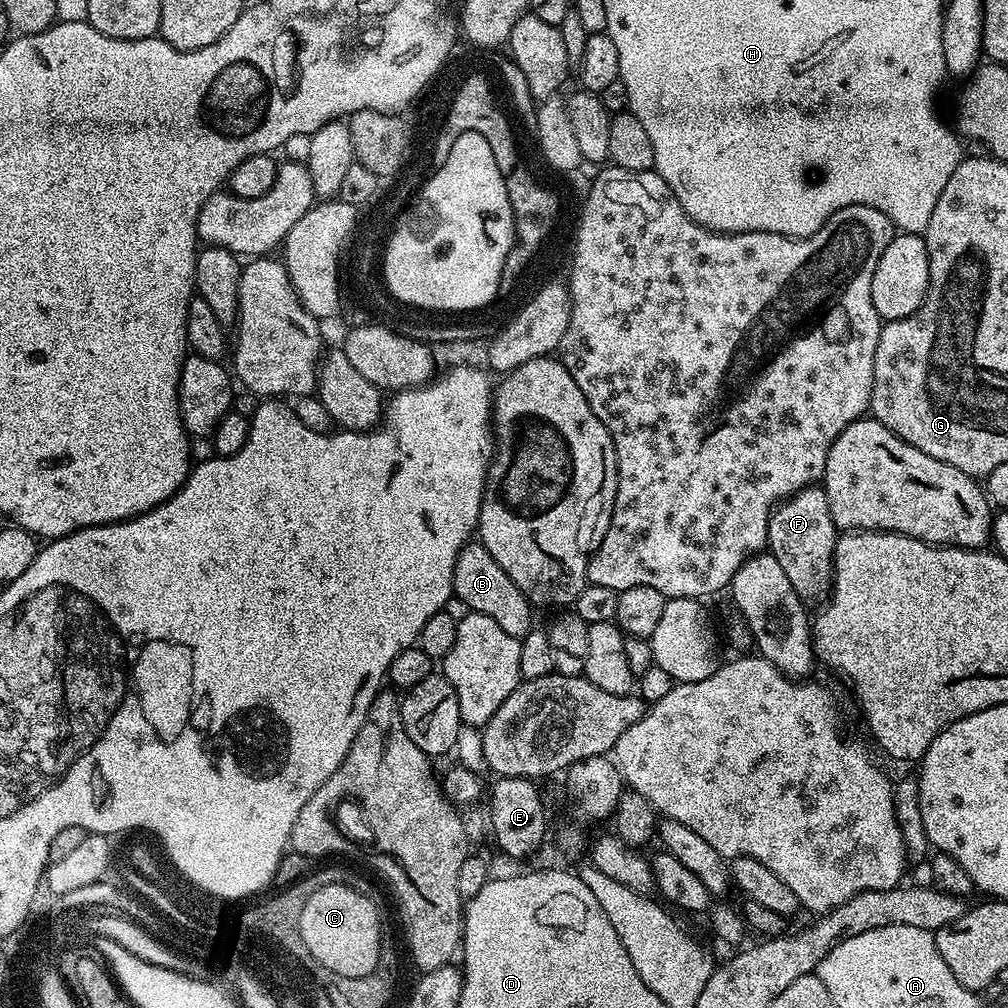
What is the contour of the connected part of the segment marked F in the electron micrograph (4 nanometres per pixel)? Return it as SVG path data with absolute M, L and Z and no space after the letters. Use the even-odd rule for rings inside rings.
M813 486L795 492L788 499L780 501L768 518L767 551L778 558L778 566L790 578L790 586L801 600L819 601L829 595L832 586L832 555L836 552L838 529L830 514L830 502L823 487Z

